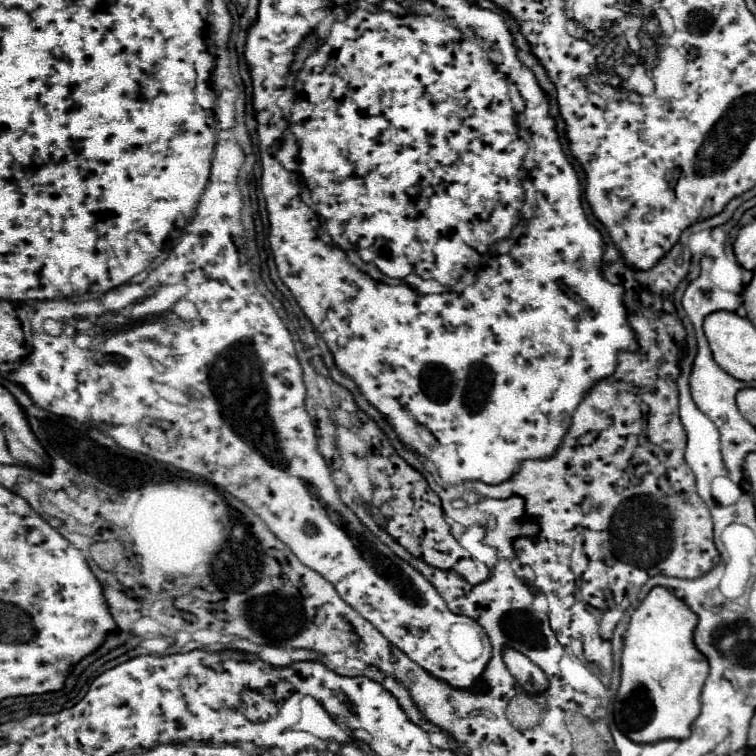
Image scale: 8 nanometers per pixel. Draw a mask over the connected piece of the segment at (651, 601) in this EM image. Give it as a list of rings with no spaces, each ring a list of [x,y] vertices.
[[[661,586],[653,588],[633,612],[623,640],[621,684],[615,698],[615,724],[629,740],[649,744],[659,740],[685,740],[689,736],[689,728],[701,712],[701,688],[709,674],[709,662],[697,652],[697,648],[693,648],[695,626],[697,614],[673,592]]]

